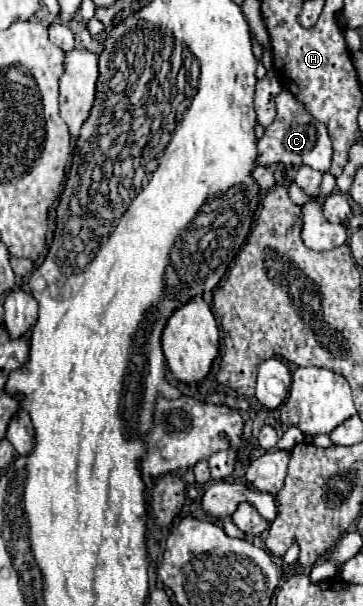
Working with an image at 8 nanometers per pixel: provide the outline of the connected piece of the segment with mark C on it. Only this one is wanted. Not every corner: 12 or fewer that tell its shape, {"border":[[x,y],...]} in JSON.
{"border":[[288,90],[258,142],[260,166],[326,172],[326,126]]}

